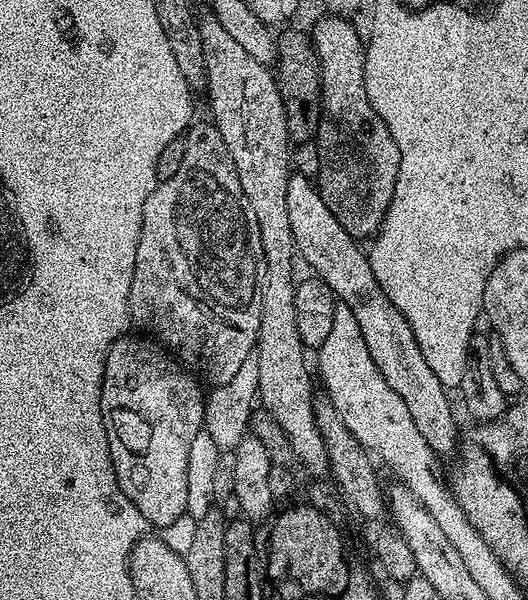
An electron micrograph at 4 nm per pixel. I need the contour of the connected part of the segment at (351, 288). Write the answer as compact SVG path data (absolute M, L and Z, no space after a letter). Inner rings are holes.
M297 171L290 172L287 183L287 215L293 232L293 244L296 252L310 265L312 272L321 277L333 289L340 300L353 308L351 320L359 323L363 343L375 359L375 367L387 379L387 383L403 399L410 412L419 435L429 445L434 454L454 452L459 437L457 425L453 422L453 409L449 406L446 385L431 371L427 359L421 350L421 344L415 339L407 319L393 306L393 301L385 294L383 287L377 284L371 271L371 263L366 250L360 249L358 238L351 236L335 219L335 215L321 198L312 176L304 177Z

